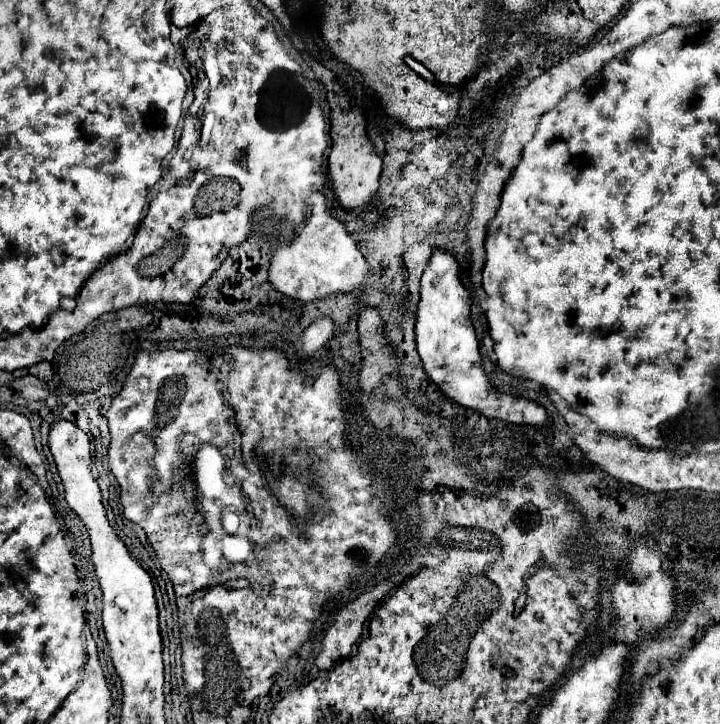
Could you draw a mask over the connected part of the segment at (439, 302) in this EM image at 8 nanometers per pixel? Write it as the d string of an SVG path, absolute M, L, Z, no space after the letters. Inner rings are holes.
M435 249L431 261L421 277L421 301L417 309L417 351L423 361L423 369L429 379L441 389L445 397L453 403L461 405L463 409L473 409L487 419L497 419L511 425L533 425L545 427L547 413L533 401L527 399L513 399L511 395L501 395L493 391L491 383L487 381L481 365L479 345L475 337L471 315L471 299L467 289L461 285L459 279L459 265L447 253Z

